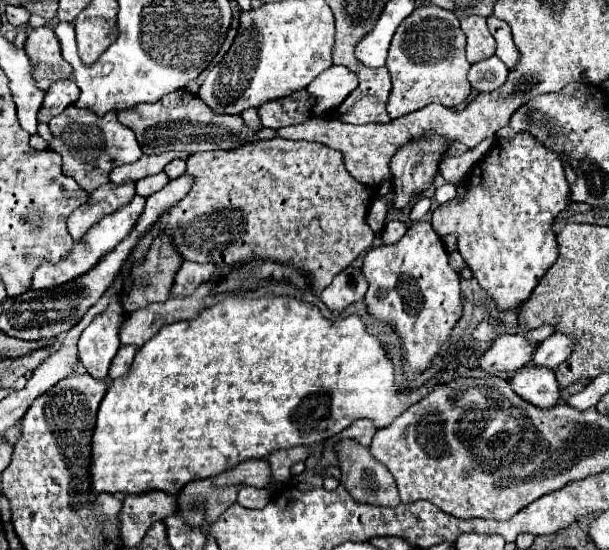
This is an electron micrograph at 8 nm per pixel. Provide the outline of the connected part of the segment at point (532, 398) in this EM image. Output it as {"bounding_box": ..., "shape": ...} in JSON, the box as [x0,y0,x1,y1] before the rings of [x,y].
{"bounding_box":[510,365,560,407],"shape":[[[524,365],[522,369],[518,369],[516,375],[510,379],[510,385],[520,397],[536,407],[552,407],[560,399],[560,385],[554,371],[536,365]]]}

